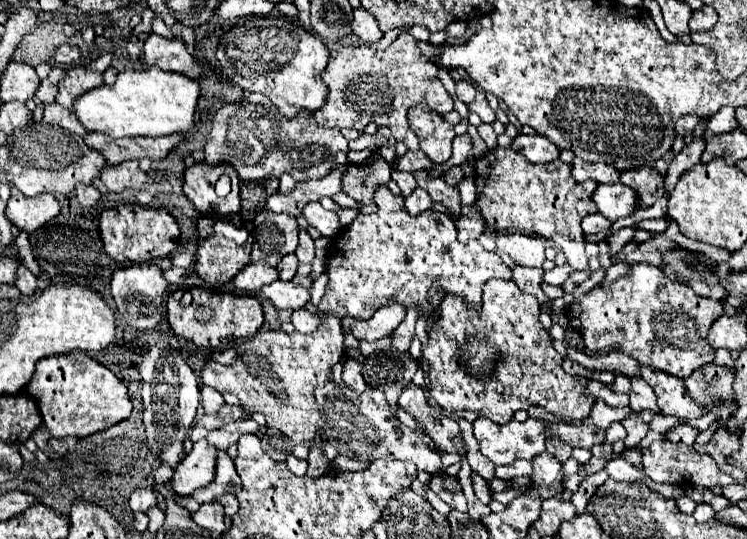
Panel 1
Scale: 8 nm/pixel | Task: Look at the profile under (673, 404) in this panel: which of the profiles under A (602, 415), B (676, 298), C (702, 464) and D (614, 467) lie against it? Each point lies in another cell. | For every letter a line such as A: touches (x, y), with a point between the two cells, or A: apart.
A: apart
B: touches (661, 370)
C: apart
D: apart

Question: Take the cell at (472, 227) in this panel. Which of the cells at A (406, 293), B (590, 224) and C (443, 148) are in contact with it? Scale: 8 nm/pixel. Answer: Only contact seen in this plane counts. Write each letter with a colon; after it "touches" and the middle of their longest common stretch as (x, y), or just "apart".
A: touches (459, 239)
B: apart
C: apart

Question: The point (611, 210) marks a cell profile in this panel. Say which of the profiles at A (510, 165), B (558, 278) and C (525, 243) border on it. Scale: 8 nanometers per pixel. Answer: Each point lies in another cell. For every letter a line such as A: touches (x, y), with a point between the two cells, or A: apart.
A: touches (593, 199)
B: apart
C: apart

